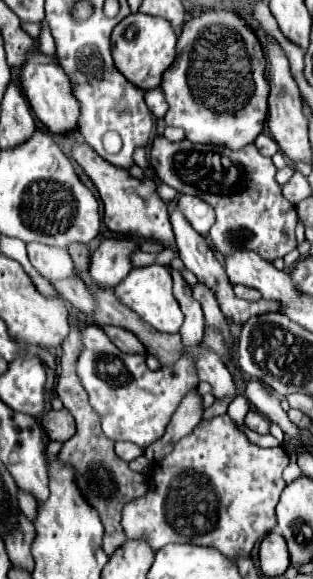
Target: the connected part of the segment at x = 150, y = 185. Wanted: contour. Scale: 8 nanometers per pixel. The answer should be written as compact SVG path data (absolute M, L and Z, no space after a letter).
M81 144L73 148L73 158L79 162L79 166L87 172L87 176L93 180L93 184L99 190L99 196L105 204L105 224L111 232L121 232L125 236L137 236L145 240L161 242L163 246L175 244L175 236L169 222L167 204L157 194L157 182L153 178L133 178L129 170L121 170L109 162L105 162L95 150L91 150L87 144Z

